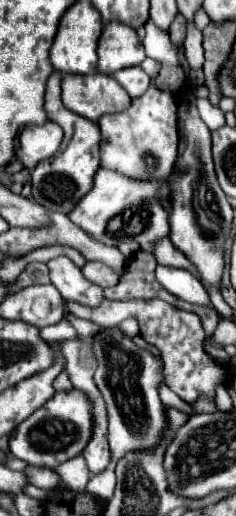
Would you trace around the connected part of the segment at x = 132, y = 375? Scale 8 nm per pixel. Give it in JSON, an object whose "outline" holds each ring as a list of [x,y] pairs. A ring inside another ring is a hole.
{"outline":[[[108,327],[102,333],[96,333],[92,339],[92,349],[98,359],[94,383],[102,393],[108,411],[108,441],[112,461],[102,475],[96,475],[94,479],[88,481],[86,491],[90,491],[96,497],[110,499],[116,487],[114,485],[116,463],[124,459],[130,451],[152,451],[164,439],[168,421],[166,421],[166,407],[158,395],[158,389],[164,383],[164,373],[162,373],[162,359],[152,355],[148,349],[138,347],[134,339],[124,335],[118,327]]]}

